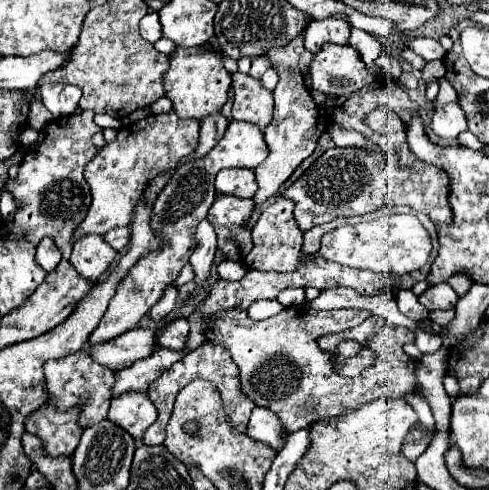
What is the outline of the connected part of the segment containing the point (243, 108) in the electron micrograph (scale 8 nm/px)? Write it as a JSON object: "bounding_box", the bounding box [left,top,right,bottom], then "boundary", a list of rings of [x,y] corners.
{"bounding_box":[232,72,274,130],"boundary":[[[236,72],[232,74],[234,86],[234,104],[232,104],[232,118],[244,120],[250,124],[260,126],[264,130],[272,122],[274,98],[260,80],[250,78],[248,74]]]}

